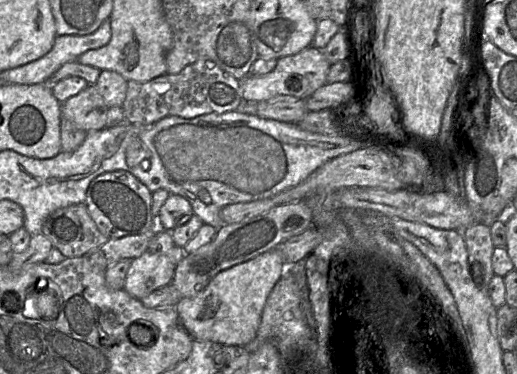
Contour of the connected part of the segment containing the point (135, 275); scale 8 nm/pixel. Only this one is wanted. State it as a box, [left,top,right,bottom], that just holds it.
[124,251,176,301]

